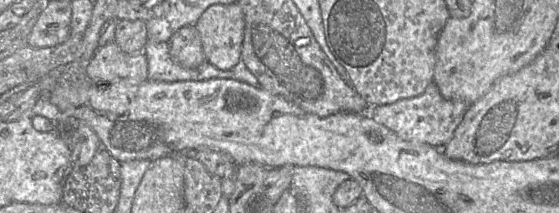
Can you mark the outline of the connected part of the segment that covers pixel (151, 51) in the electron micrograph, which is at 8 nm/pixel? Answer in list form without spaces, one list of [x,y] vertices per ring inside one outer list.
[[[147,40],[143,52],[147,59],[150,81],[176,82],[234,78],[232,70],[220,70],[208,61],[196,68],[181,66],[170,55],[168,42]]]

